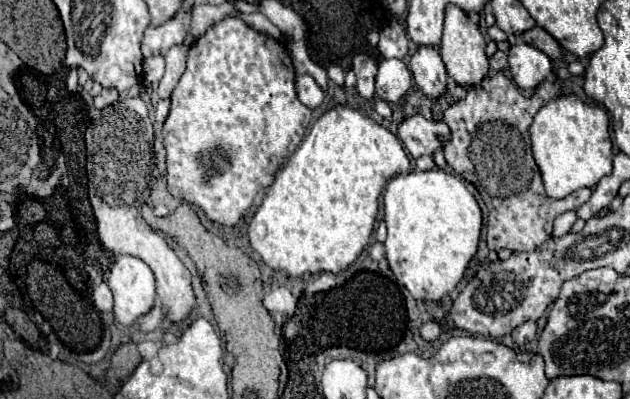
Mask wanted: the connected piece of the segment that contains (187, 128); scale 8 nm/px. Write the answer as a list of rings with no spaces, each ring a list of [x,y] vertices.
[[[228,17],[198,37],[188,53],[188,67],[172,91],[170,115],[164,123],[168,189],[174,197],[200,207],[210,221],[232,227],[254,197],[272,183],[276,165],[296,149],[310,127],[312,111],[300,103],[294,89],[294,67],[288,49],[236,17]]]

